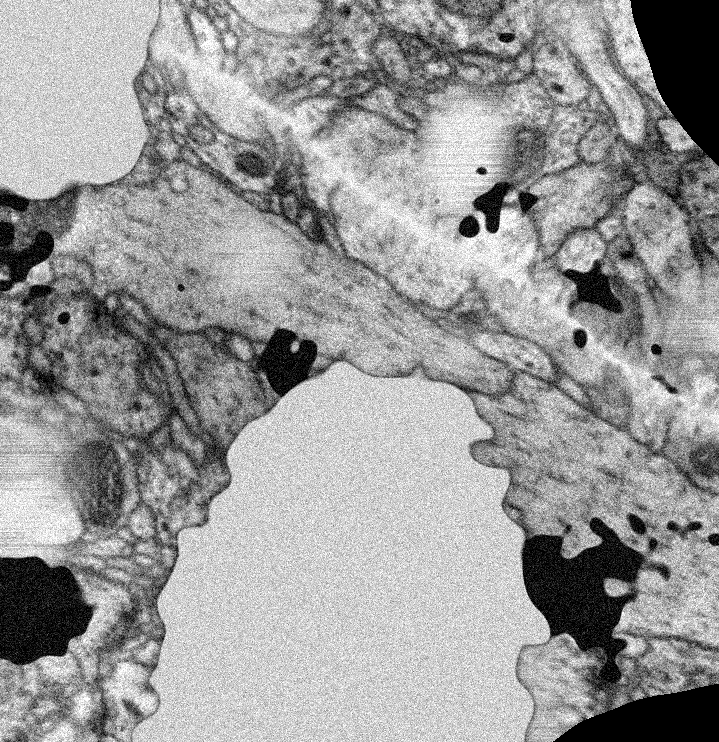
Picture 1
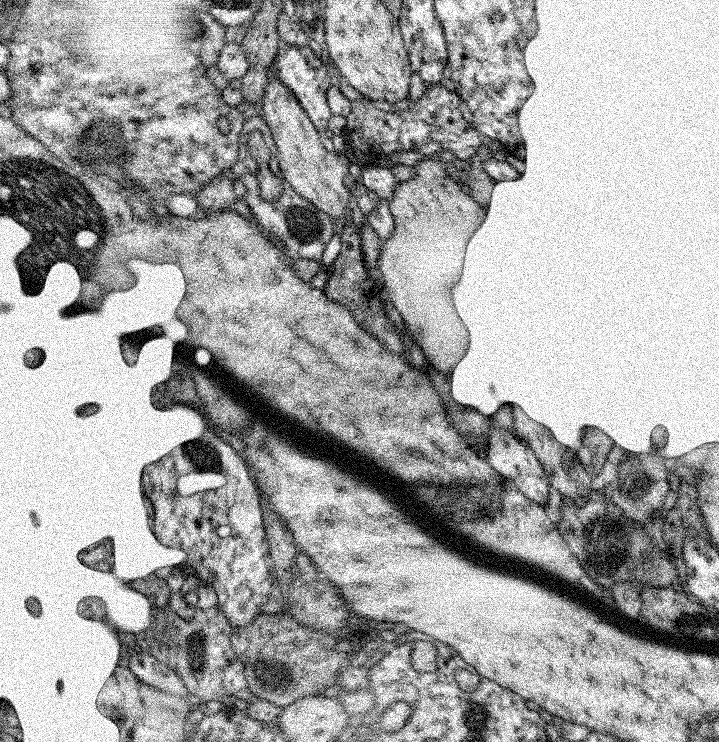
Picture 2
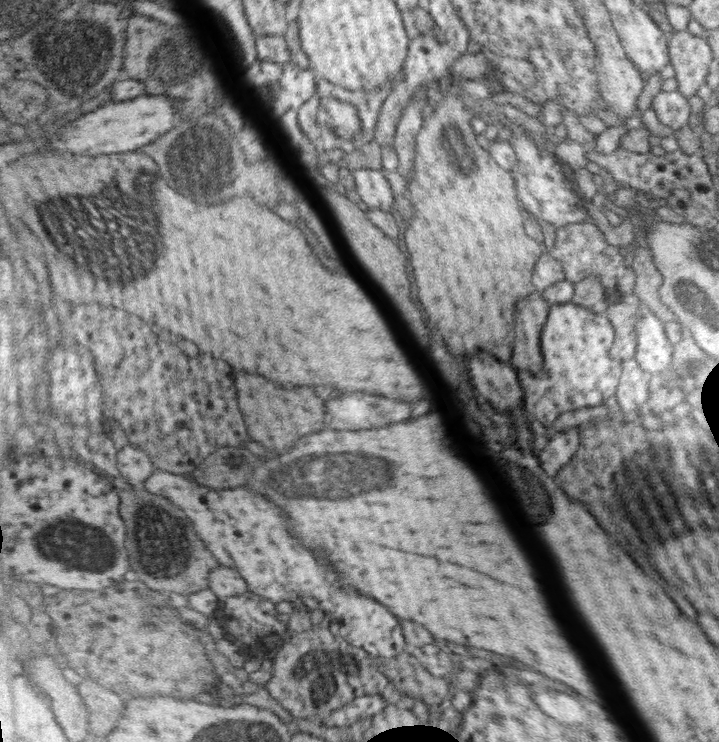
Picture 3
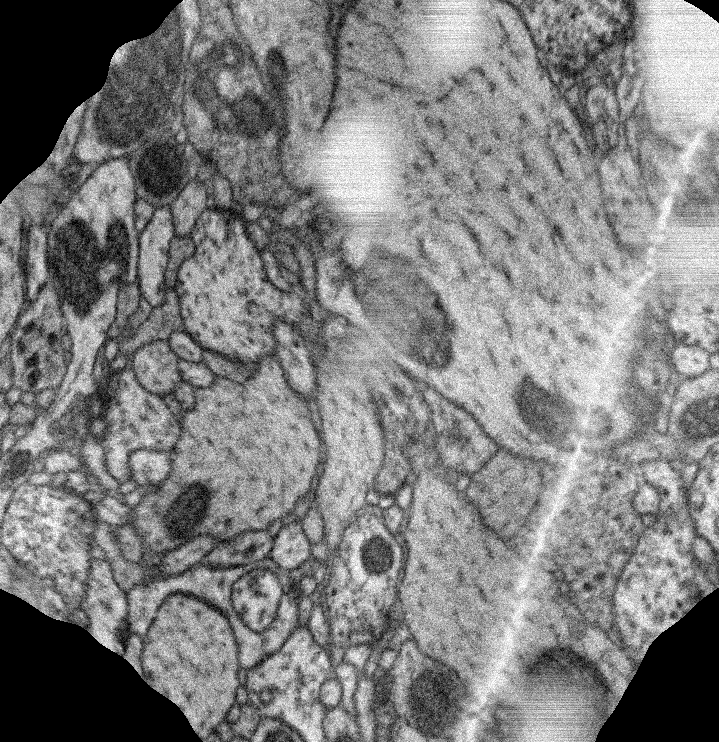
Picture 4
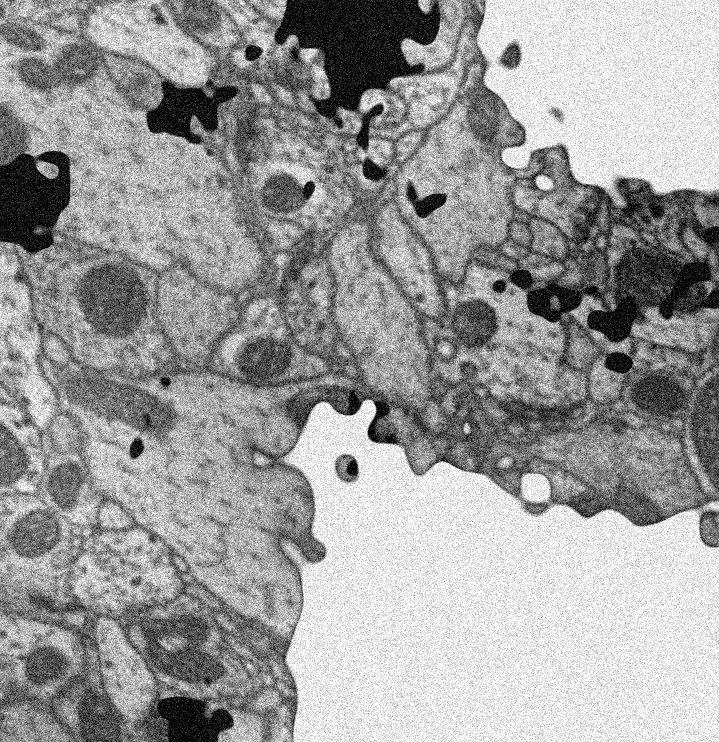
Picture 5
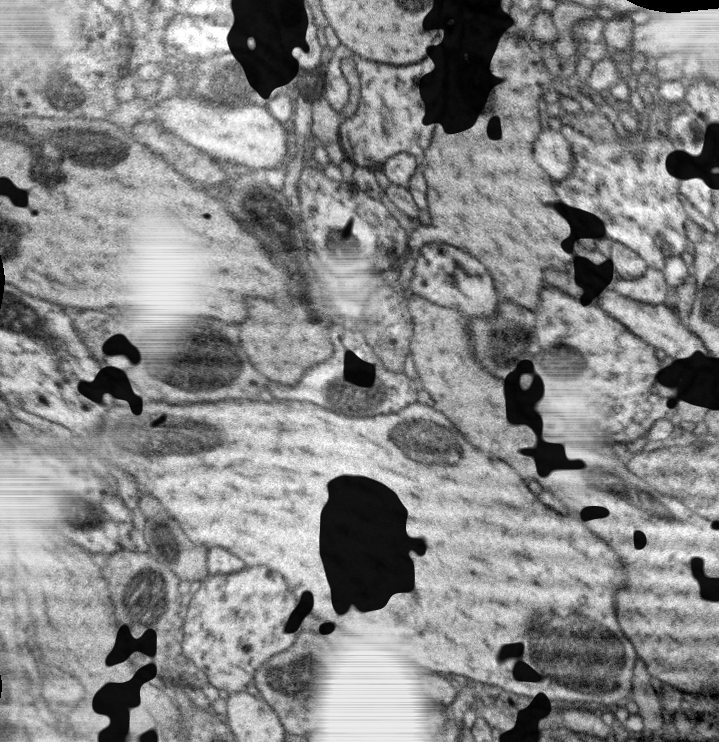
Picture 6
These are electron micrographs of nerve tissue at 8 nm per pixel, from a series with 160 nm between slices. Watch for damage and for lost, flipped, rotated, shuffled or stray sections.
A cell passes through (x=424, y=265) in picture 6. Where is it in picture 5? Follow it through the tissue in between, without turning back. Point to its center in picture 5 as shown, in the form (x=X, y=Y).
(x=398, y=245)

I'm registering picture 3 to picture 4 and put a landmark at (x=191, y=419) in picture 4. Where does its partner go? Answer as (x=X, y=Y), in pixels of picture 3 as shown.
(x=522, y=219)

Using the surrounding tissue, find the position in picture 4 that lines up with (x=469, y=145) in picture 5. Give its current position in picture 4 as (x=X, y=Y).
(x=204, y=507)

